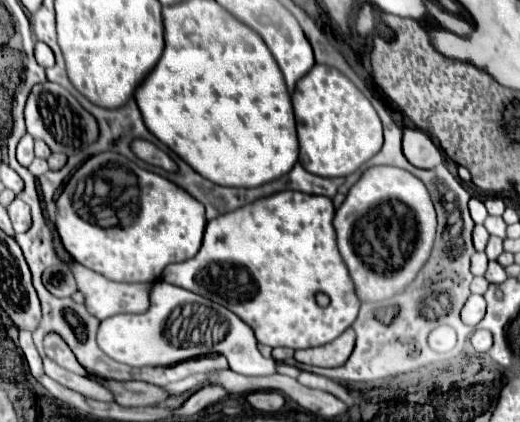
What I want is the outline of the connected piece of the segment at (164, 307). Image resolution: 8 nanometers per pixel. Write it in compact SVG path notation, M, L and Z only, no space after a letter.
M158 281L154 291L150 293L150 309L140 315L112 315L100 323L98 331L98 345L100 349L112 357L114 361L132 365L132 367L146 367L146 365L176 365L184 361L184 343L172 341L170 335L170 317L172 311L184 307L186 303L214 303L204 299L192 291L180 289L166 281Z

